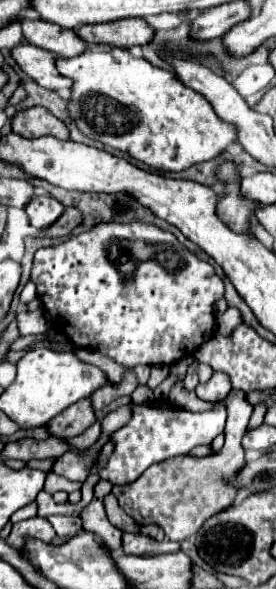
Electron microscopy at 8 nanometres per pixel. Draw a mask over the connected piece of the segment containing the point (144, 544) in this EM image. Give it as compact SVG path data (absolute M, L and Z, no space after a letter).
M140 533L122 535L122 551L128 555L160 555L160 553L174 553L178 549L180 549L180 543L174 543L174 541L156 541Z

